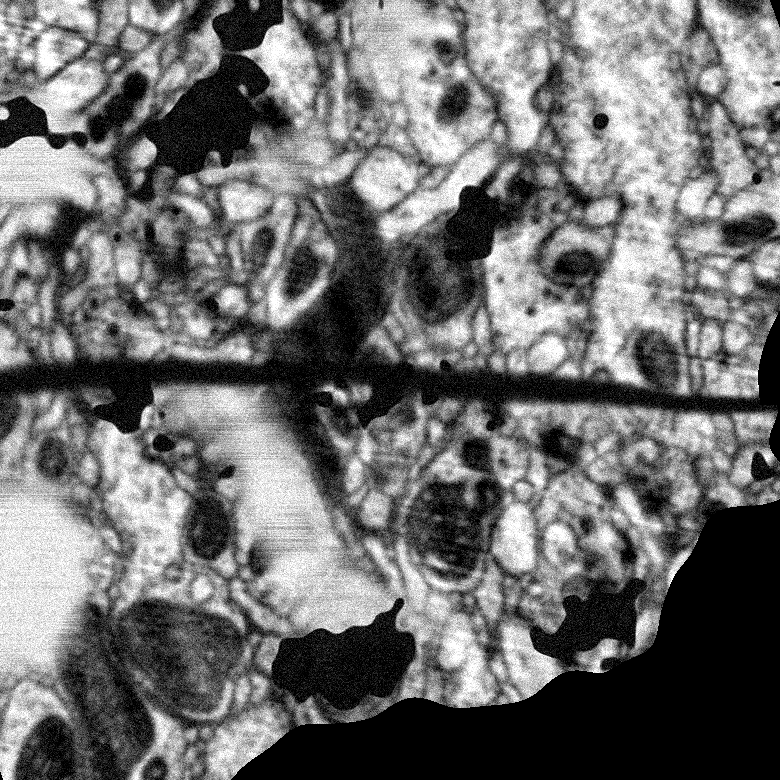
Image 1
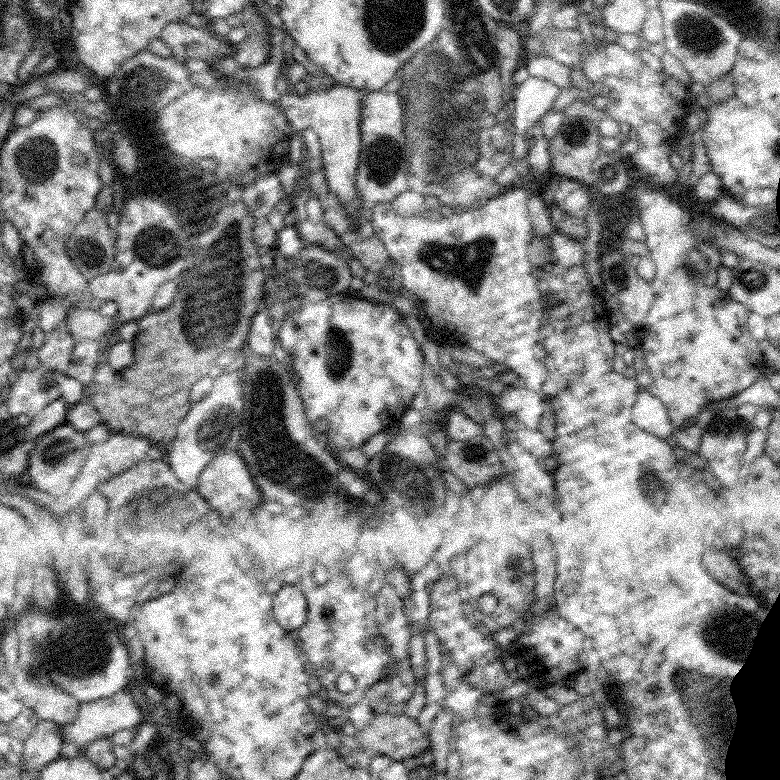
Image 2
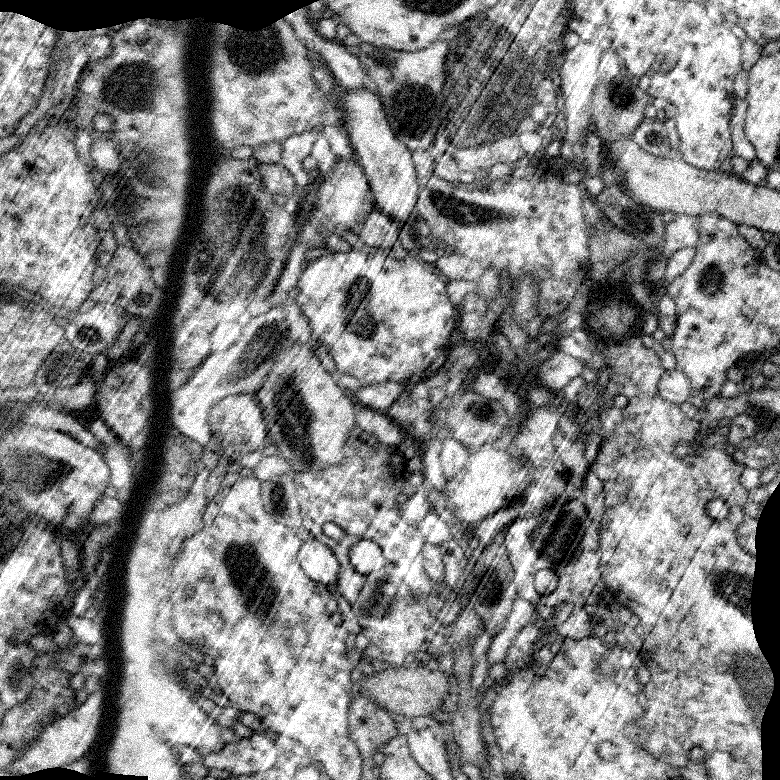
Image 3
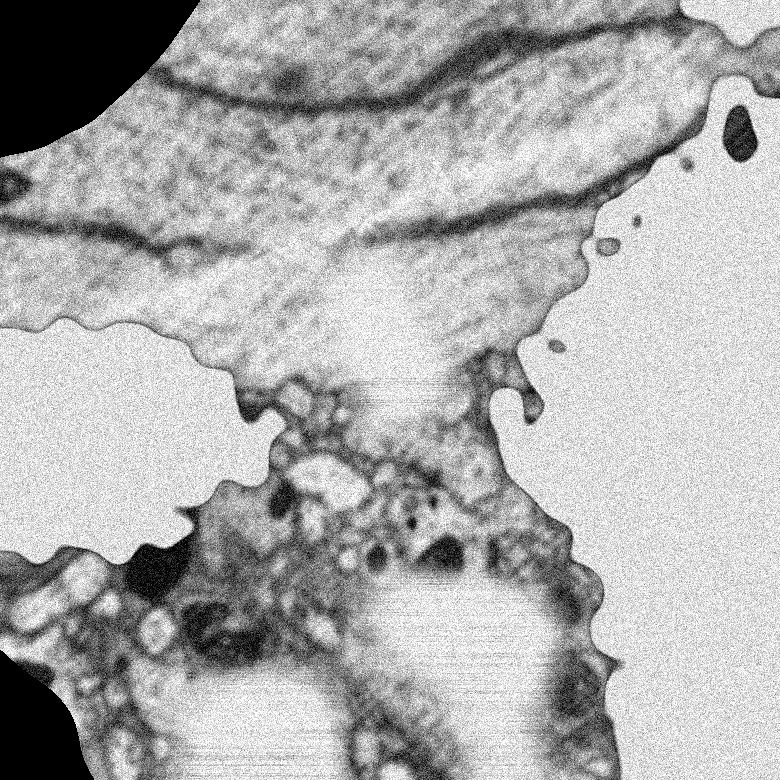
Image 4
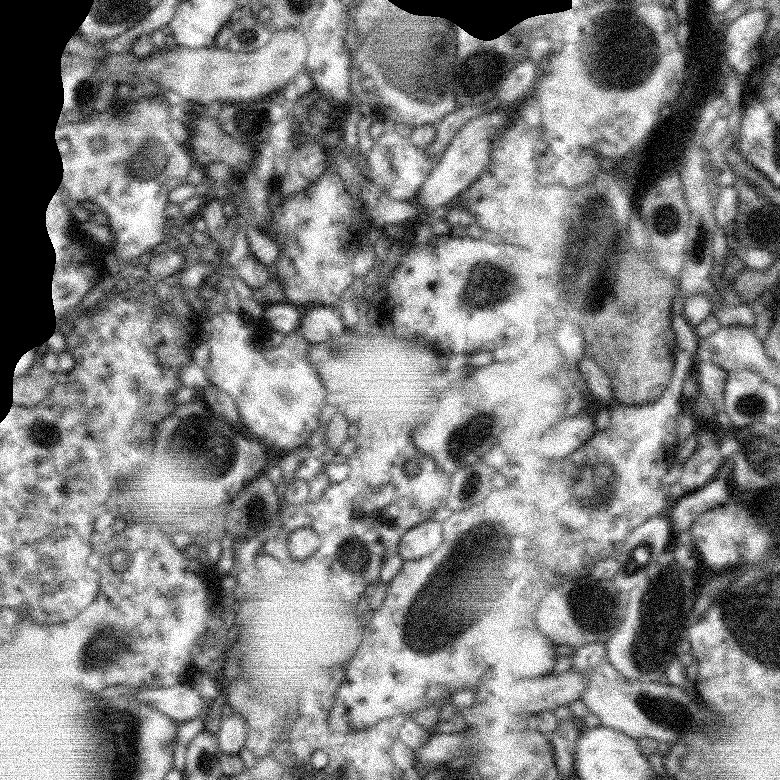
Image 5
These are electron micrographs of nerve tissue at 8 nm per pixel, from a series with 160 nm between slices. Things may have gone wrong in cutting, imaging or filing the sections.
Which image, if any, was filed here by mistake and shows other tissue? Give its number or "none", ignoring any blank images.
4

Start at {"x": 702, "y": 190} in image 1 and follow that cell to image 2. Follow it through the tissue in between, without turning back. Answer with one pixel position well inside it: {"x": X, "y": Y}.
{"x": 649, "y": 415}

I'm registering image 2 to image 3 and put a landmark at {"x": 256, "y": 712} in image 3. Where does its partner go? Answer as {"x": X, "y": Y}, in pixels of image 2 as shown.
{"x": 228, "y": 762}

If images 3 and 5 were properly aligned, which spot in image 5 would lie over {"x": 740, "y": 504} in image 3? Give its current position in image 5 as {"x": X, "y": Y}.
{"x": 51, "y": 360}

